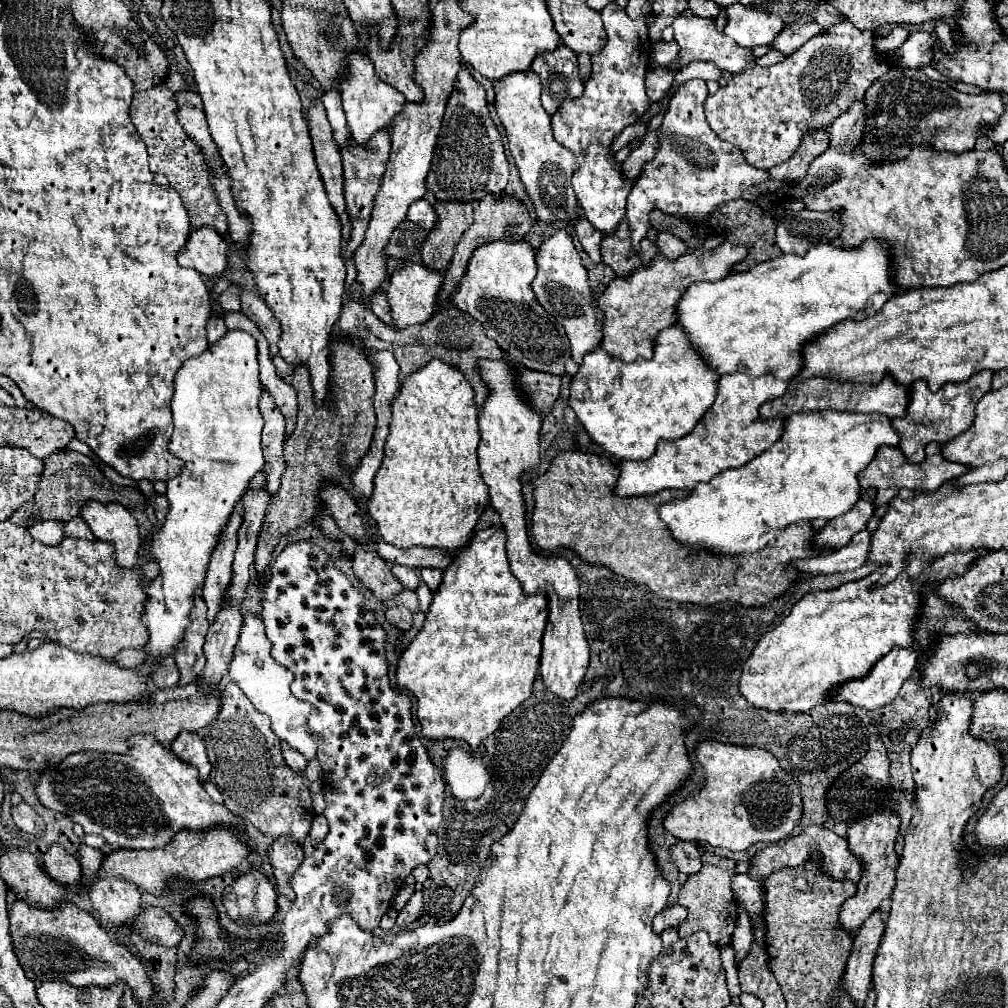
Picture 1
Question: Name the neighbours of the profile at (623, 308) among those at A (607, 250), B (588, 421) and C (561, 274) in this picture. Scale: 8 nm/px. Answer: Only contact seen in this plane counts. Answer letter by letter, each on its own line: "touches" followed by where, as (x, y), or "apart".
A: touches (630, 273)
B: touches (639, 357)
C: touches (601, 323)

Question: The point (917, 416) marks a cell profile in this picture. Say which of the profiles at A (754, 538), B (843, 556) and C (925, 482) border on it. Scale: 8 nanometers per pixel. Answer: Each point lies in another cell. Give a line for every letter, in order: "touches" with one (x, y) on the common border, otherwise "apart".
A: touches (897, 432)
B: apart
C: touches (924, 451)

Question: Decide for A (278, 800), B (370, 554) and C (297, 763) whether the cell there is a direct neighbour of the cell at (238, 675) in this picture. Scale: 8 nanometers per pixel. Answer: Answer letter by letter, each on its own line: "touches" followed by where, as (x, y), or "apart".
A: touches (255, 707)
B: apart
C: touches (295, 749)

